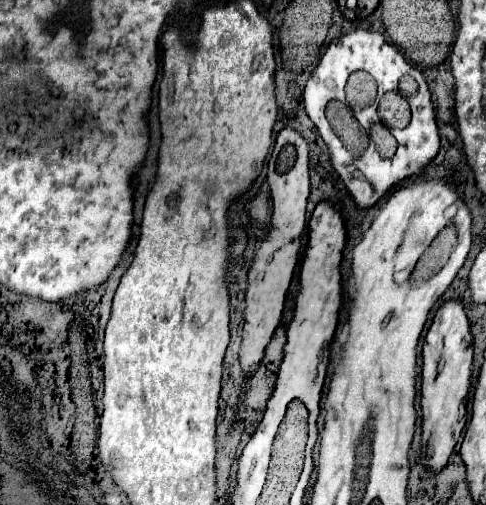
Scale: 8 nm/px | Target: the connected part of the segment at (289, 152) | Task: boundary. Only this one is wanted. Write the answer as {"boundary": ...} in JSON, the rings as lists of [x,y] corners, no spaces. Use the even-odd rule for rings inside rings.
{"boundary":[[[283,128],[275,140],[275,146],[267,164],[267,182],[273,200],[271,228],[261,240],[261,246],[255,252],[251,268],[247,272],[247,290],[245,290],[245,310],[243,310],[243,334],[239,344],[239,366],[245,380],[249,380],[259,368],[265,348],[281,322],[281,312],[285,304],[285,294],[297,266],[301,232],[305,228],[305,206],[309,196],[309,146],[305,138],[293,128]],[[281,156],[289,156],[289,166],[281,170]]]}

